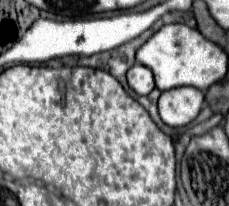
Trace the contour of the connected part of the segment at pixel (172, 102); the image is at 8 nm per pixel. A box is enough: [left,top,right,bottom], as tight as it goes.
[158,86,204,128]

